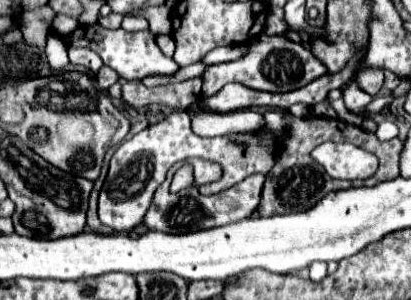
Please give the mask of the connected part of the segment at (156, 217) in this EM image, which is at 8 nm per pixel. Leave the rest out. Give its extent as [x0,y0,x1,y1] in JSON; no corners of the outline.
[144,175,264,233]

